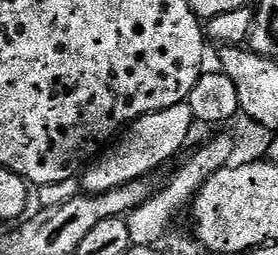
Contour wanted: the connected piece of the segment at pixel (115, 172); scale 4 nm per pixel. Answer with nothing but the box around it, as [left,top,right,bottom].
[80,103,196,195]

